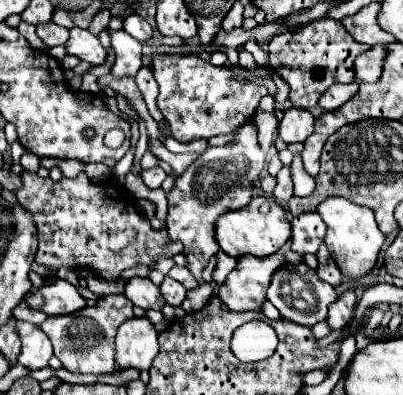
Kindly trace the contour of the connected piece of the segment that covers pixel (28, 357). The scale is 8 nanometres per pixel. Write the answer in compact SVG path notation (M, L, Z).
M18 321L16 327L22 339L22 349L16 363L24 365L26 369L48 367L48 361L52 357L52 343L46 337L46 333L40 327L26 321Z

